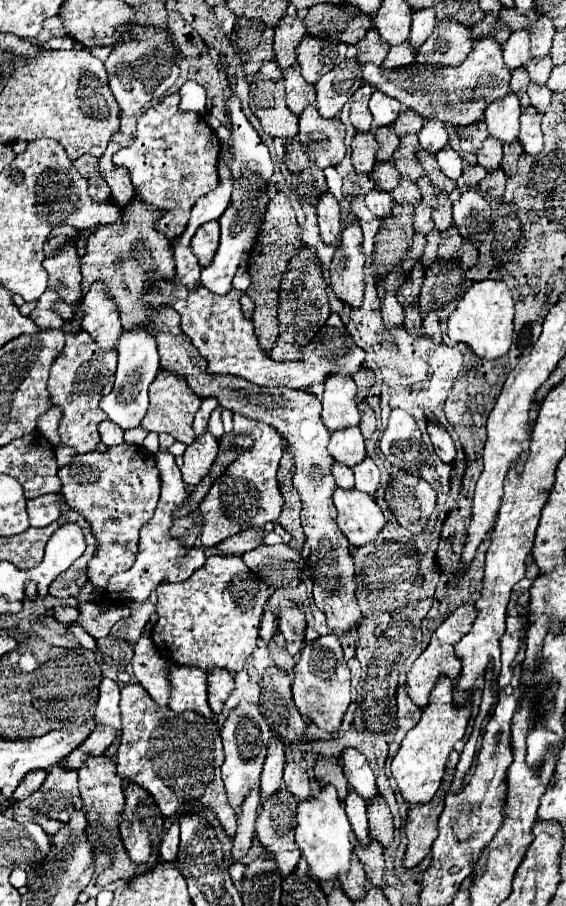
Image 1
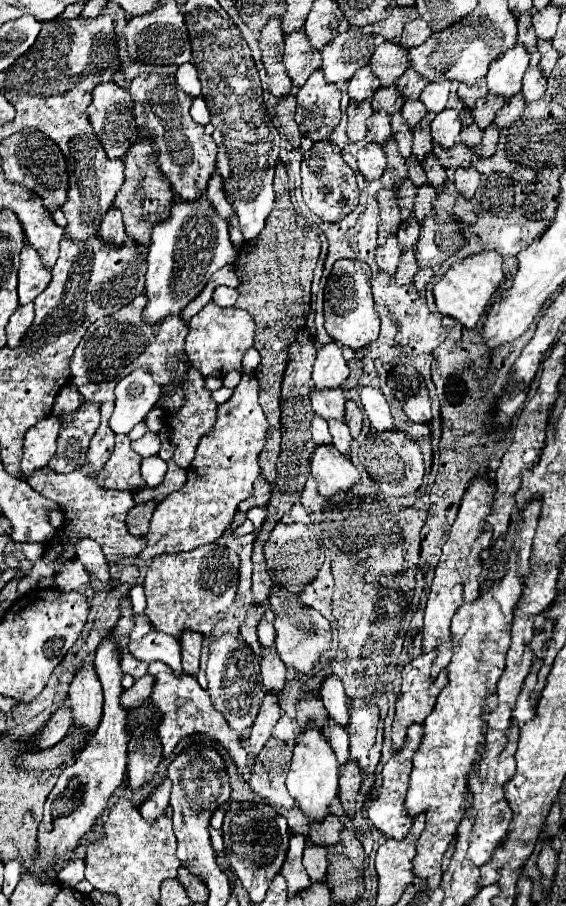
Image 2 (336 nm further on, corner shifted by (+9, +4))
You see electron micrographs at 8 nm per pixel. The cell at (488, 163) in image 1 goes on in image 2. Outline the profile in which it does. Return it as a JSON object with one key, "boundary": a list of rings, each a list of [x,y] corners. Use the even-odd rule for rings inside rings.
{"boundary":[[[487,94],[485,98],[479,98],[475,102],[471,114],[473,114],[473,120],[479,126],[479,130],[485,130],[493,122],[493,118],[501,106],[503,106],[503,100],[495,98],[493,94]]]}

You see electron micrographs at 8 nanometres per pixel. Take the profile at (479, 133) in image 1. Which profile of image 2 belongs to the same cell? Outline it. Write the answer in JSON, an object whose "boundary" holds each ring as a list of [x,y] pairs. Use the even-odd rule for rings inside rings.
{"boundary":[[[483,80],[483,82],[477,82],[475,86],[459,86],[459,90],[457,90],[457,96],[461,98],[461,102],[463,102],[467,108],[471,108],[471,106],[475,104],[475,100],[481,98],[481,96],[485,96],[485,94],[487,94],[487,84],[485,84],[485,80]]]}

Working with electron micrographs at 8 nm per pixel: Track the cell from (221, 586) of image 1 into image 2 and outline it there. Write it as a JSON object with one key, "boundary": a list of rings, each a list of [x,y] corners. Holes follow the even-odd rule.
{"boundary":[[[207,544],[201,548],[195,548],[191,552],[179,552],[179,554],[165,554],[159,558],[153,558],[147,576],[143,580],[145,596],[147,596],[147,608],[145,616],[151,620],[151,626],[175,636],[177,640],[185,630],[199,632],[203,636],[209,636],[213,632],[213,626],[221,620],[225,620],[229,606],[235,602],[235,592],[239,586],[239,556],[219,544]]]}

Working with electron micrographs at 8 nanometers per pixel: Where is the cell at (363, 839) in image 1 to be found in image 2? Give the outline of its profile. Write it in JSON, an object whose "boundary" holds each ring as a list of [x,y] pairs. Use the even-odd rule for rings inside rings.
{"boundary":[[[329,720],[329,724],[323,728],[323,734],[325,734],[329,746],[333,748],[339,766],[345,766],[347,760],[349,760],[349,736],[347,736],[347,730]]]}

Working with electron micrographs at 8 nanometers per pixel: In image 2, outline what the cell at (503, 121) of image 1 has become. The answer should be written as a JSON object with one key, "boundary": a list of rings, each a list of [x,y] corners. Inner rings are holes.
{"boundary":[[[515,44],[503,54],[499,54],[499,58],[491,62],[487,72],[489,92],[503,100],[509,100],[515,94],[519,94],[521,78],[527,70],[527,64],[529,64],[529,52],[523,48],[523,44]]]}

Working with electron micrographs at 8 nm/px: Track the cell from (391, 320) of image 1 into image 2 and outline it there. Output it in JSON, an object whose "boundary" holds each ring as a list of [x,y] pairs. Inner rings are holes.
{"boundary":[[[391,236],[391,238],[387,238],[387,242],[385,242],[381,248],[377,248],[375,262],[377,262],[377,266],[379,266],[381,272],[393,276],[395,270],[397,270],[399,256],[401,256],[401,248],[399,248],[399,244],[397,244],[397,238]]]}

